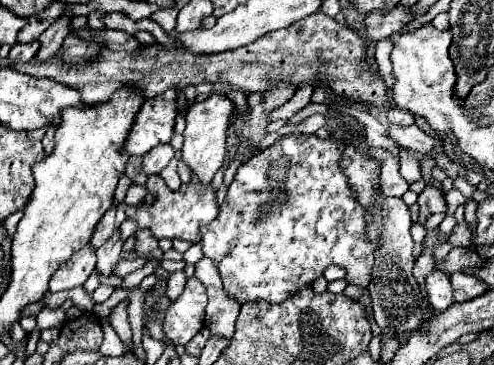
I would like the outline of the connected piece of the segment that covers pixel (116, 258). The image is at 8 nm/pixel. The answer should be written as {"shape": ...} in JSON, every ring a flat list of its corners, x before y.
{"shape":[[117,229,107,239,107,243,97,249,97,269,101,271,103,277,115,275,115,265,121,261,121,251,123,251,123,241,119,239,119,229]]}

